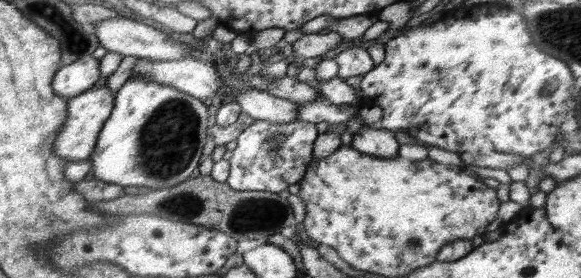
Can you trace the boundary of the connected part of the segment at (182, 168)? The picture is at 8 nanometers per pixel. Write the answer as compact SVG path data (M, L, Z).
M130 76L116 92L114 109L106 119L98 135L96 147L89 160L92 162L91 173L97 180L111 184L148 187L163 190L174 187L187 179L200 165L202 149L206 143L208 130L208 108L206 103L182 92L170 85L164 85L148 76Z

